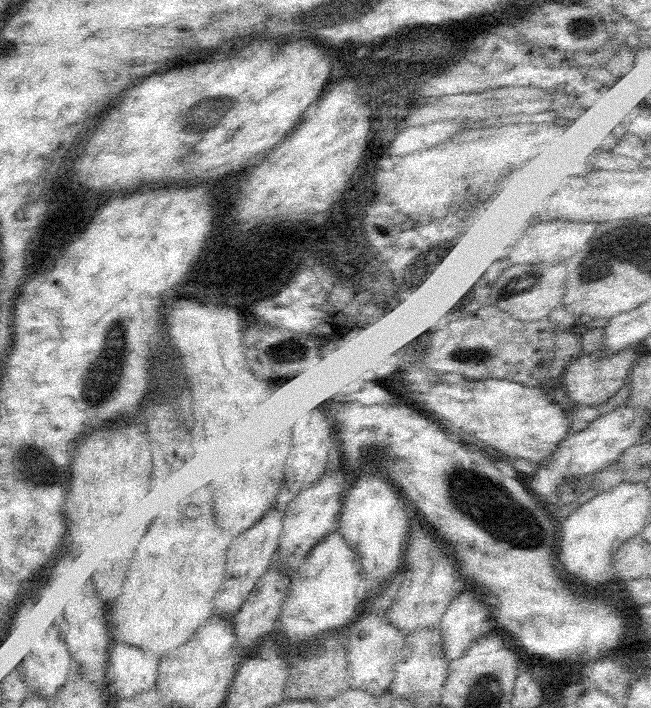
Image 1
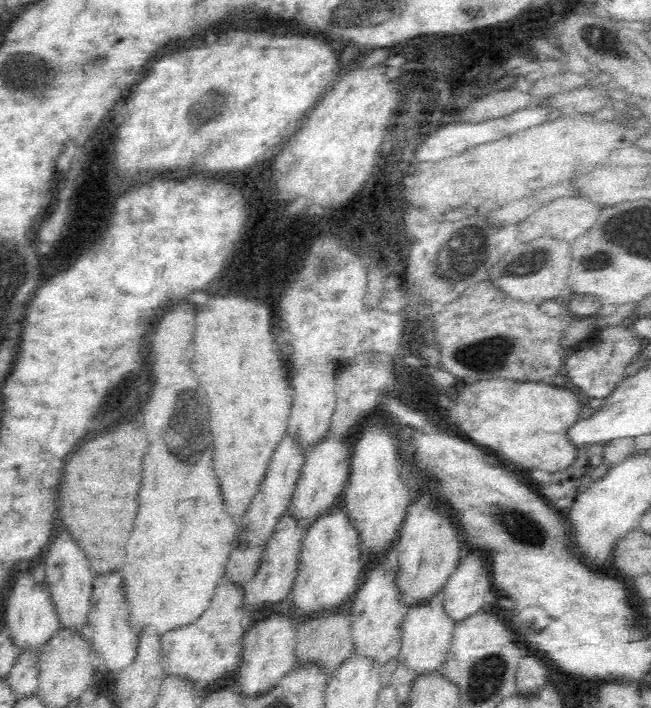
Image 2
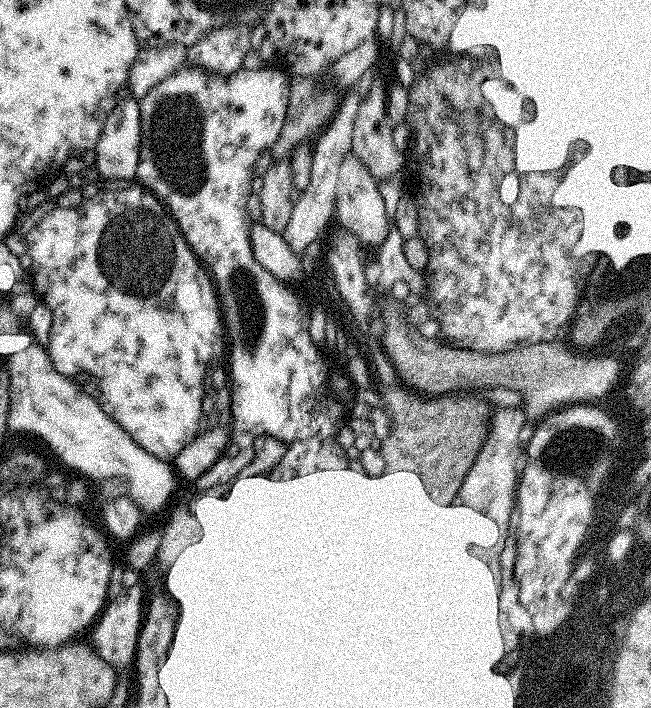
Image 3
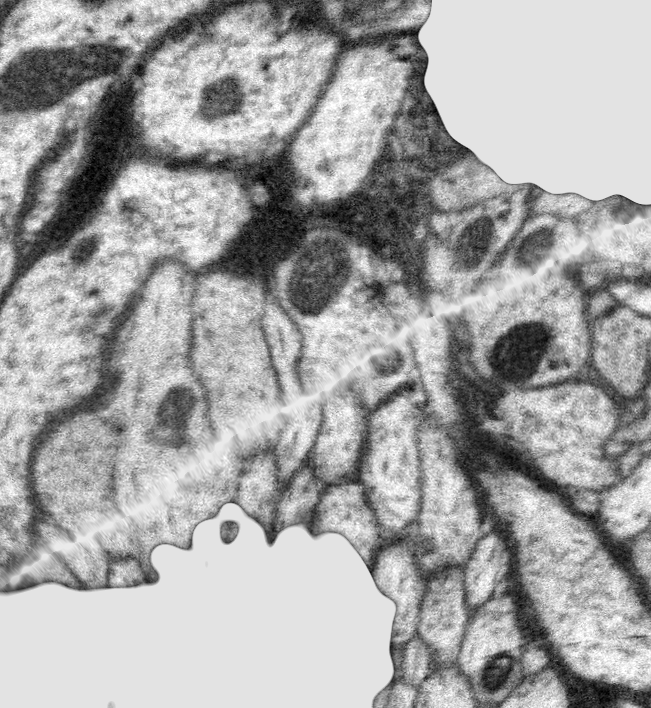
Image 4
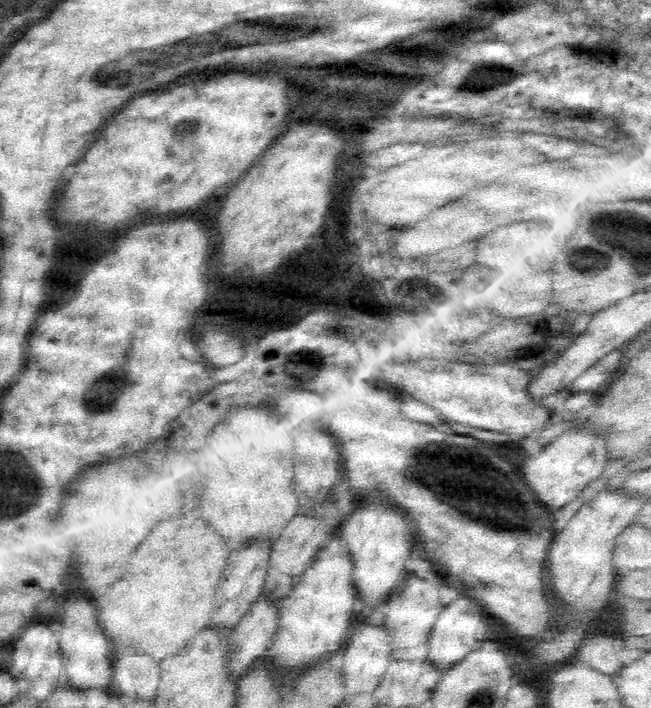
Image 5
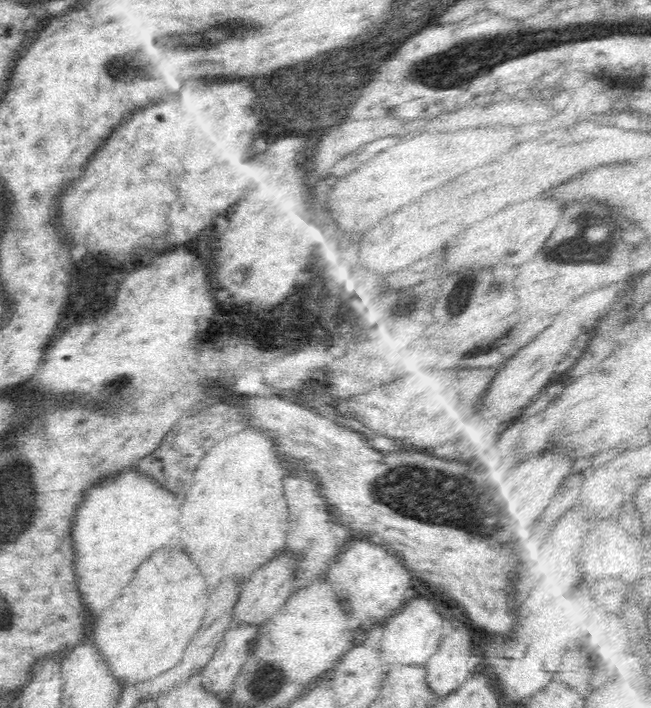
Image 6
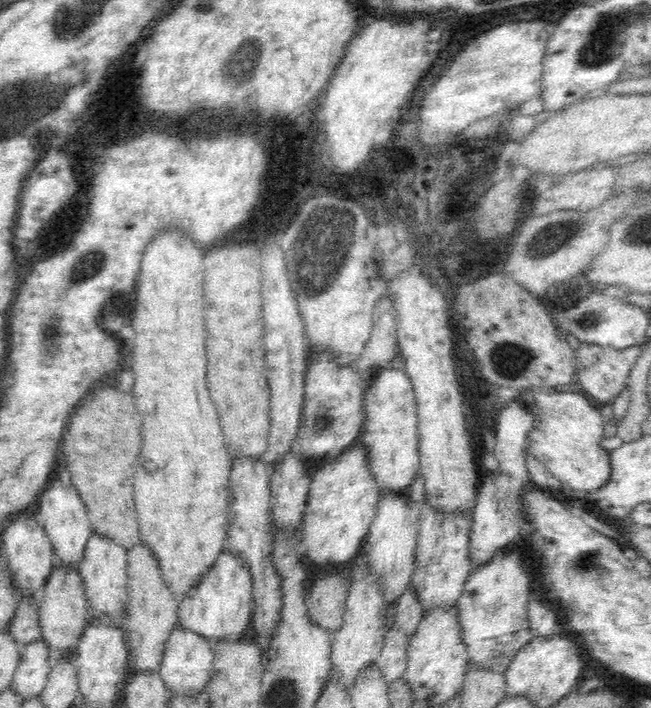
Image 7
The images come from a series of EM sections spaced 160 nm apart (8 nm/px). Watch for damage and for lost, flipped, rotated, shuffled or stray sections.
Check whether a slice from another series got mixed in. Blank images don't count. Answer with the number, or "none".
3

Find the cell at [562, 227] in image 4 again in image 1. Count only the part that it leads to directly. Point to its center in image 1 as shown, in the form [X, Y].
[542, 293]

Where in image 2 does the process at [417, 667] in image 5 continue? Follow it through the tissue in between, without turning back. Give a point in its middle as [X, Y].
[427, 634]

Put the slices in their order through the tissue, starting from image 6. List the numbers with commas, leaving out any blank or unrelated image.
6, 5, 1, 2, 4, 7

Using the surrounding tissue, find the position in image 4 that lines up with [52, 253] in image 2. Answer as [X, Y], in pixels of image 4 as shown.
[46, 242]

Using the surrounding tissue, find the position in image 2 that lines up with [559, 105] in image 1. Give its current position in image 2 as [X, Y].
[561, 108]

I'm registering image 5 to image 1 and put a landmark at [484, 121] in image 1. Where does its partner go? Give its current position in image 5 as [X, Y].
[484, 132]

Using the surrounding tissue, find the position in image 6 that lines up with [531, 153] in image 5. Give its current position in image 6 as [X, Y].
[533, 127]

